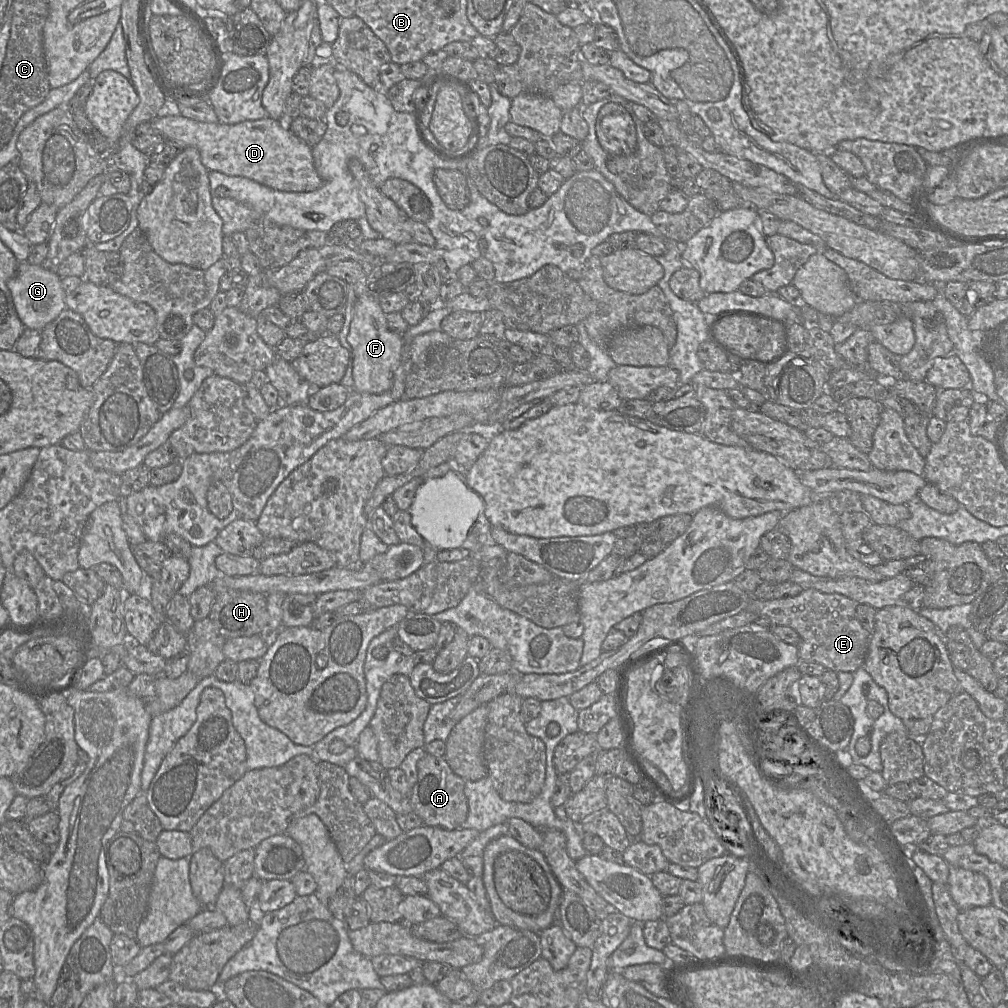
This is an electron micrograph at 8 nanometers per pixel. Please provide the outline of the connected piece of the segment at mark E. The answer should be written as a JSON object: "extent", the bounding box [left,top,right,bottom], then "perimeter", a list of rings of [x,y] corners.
{"extent":[746,589,870,673],"perimeter":[[[805,589],[795,597],[772,600],[751,599],[746,611],[767,617],[777,625],[793,628],[800,636],[800,661],[814,662],[834,672],[854,673],[862,667],[868,654],[870,635],[857,619],[858,603],[837,593],[827,594]]]}

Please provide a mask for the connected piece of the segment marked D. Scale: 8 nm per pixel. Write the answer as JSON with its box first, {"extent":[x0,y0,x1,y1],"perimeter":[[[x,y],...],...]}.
{"extent":[151,110,323,192],"perimeter":[[[166,110],[164,115],[151,123],[166,140],[174,142],[181,149],[196,148],[208,171],[249,178],[286,192],[309,192],[320,188],[323,183],[314,166],[312,147],[296,137],[284,120],[265,117],[237,124],[205,123],[170,114]]]}

